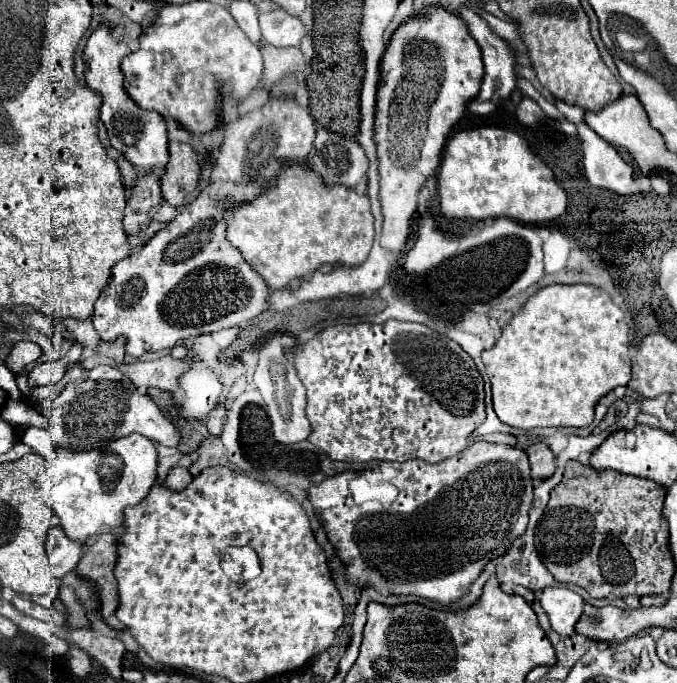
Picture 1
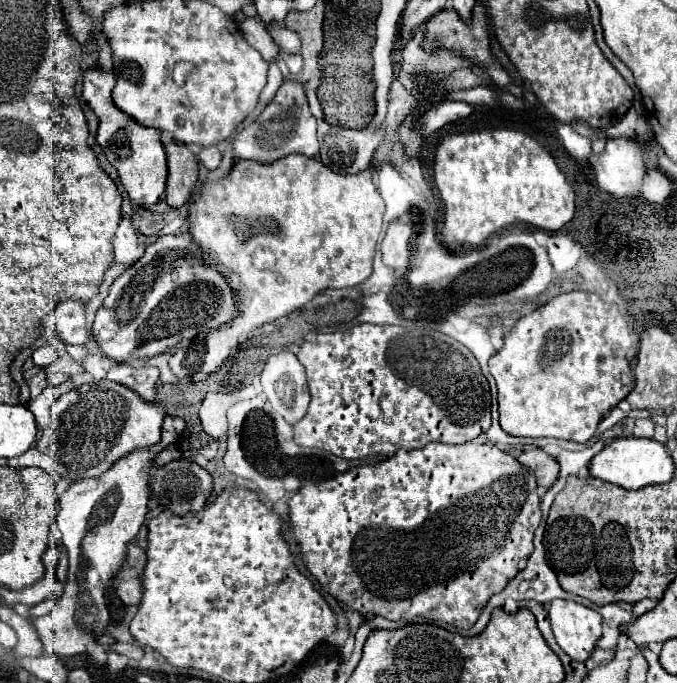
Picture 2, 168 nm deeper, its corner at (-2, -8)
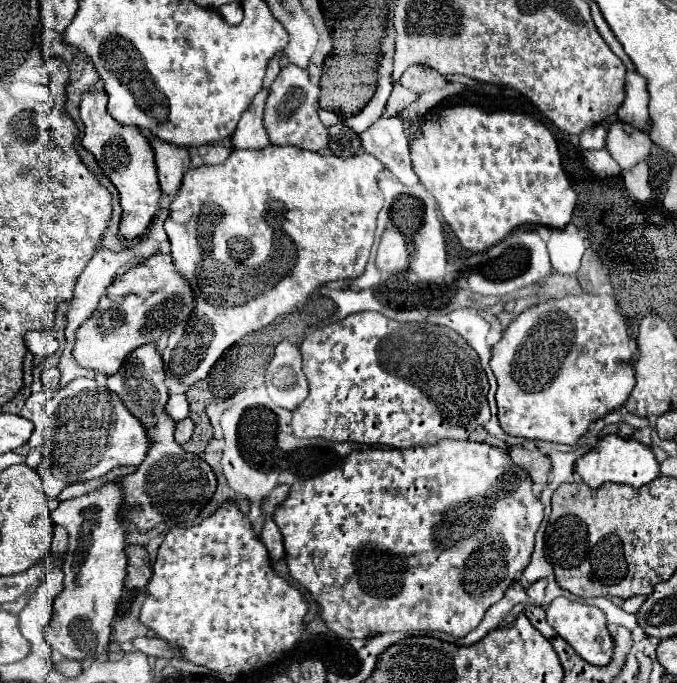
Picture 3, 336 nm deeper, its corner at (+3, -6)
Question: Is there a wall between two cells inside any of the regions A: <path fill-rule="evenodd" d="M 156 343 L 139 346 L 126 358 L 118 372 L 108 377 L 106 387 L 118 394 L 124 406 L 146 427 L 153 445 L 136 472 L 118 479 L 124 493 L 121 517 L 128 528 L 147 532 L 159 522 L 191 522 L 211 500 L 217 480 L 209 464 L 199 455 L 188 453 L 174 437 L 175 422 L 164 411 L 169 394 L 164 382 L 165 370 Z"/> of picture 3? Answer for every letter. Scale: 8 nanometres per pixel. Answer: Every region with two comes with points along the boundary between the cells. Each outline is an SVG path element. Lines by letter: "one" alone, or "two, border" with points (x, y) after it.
A: one

